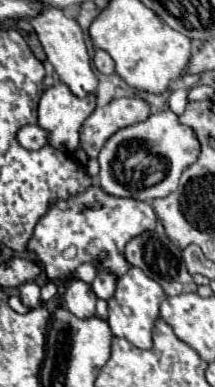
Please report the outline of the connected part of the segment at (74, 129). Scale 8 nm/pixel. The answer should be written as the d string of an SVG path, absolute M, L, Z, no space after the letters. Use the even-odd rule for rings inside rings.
M64 83L46 89L38 103L38 127L48 131L48 143L72 155L78 149L78 129L94 111L96 97L74 97Z

